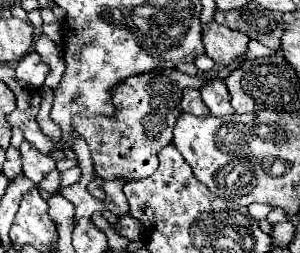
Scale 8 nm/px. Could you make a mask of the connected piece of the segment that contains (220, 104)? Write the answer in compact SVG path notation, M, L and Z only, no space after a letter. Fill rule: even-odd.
M208 79L208 83L204 83L200 89L200 95L202 95L202 101L206 103L206 107L210 109L212 115L216 117L222 117L222 115L232 115L234 109L230 105L230 95L228 95L228 89L224 85L222 79Z

